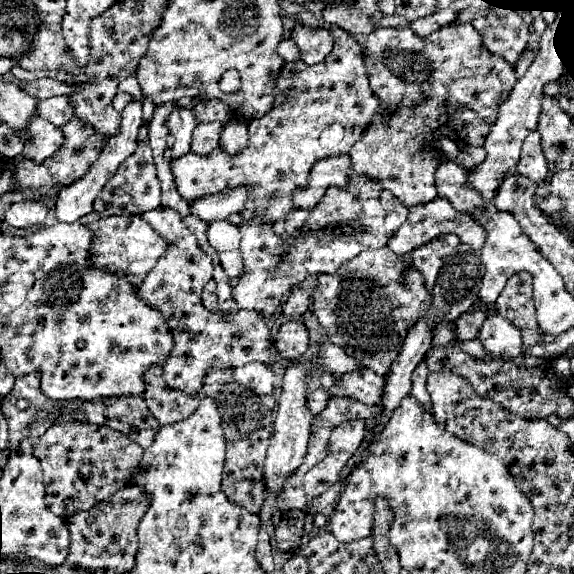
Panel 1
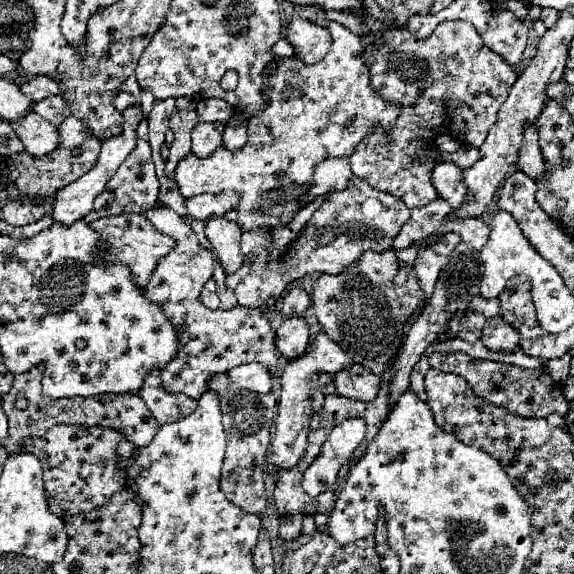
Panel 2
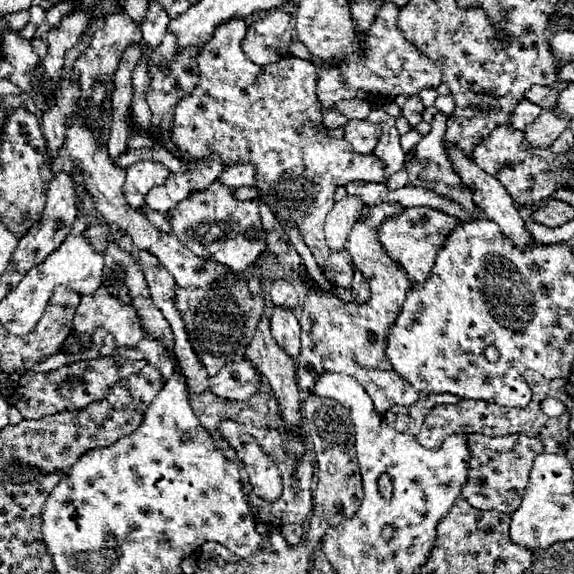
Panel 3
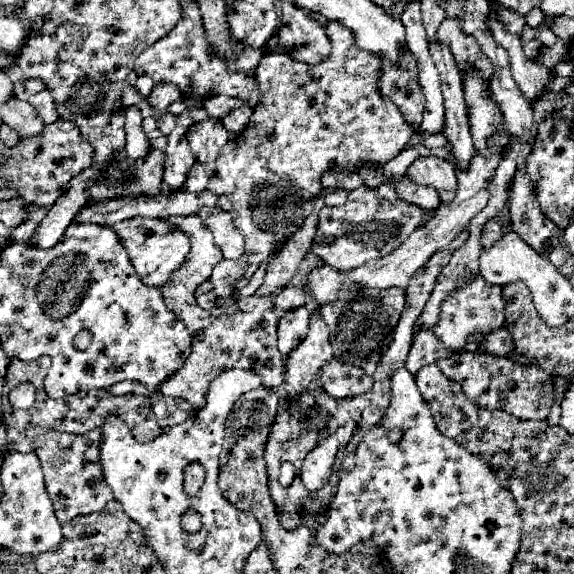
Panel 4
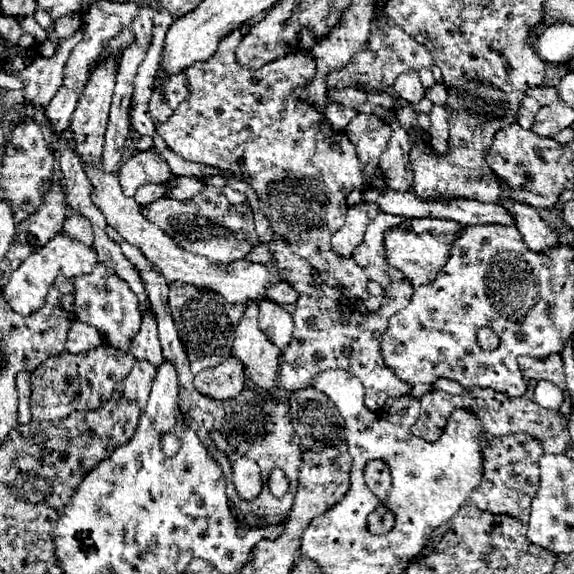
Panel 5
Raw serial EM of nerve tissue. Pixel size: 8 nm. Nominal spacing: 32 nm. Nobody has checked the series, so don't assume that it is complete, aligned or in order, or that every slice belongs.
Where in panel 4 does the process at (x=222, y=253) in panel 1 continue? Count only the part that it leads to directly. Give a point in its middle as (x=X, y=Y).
(x=225, y=237)

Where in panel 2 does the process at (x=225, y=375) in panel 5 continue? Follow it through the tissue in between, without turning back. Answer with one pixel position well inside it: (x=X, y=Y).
(x=356, y=383)

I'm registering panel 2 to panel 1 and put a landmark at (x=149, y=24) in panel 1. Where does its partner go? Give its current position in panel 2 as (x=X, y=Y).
(x=149, y=24)

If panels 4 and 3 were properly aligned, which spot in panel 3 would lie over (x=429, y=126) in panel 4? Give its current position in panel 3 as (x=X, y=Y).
(x=147, y=125)

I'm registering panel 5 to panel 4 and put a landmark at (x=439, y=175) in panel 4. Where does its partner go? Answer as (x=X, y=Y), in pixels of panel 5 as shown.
(x=135, y=173)

